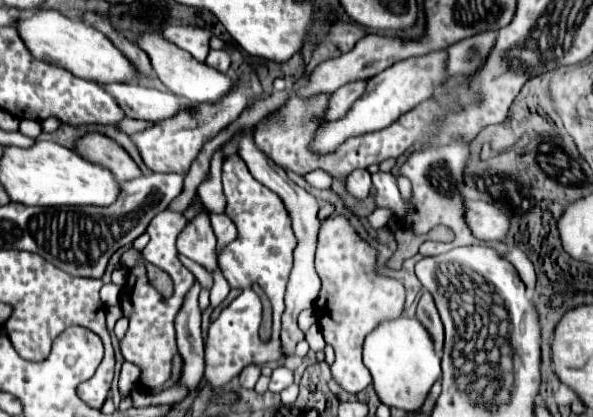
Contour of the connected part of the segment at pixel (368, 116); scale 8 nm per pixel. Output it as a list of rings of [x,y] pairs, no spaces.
[[[435,51],[435,53],[427,53],[423,57],[409,57],[409,59],[397,61],[395,65],[387,67],[383,73],[371,77],[367,81],[365,93],[353,103],[353,107],[347,111],[347,115],[343,119],[323,123],[315,131],[315,137],[309,145],[309,149],[315,155],[329,155],[339,145],[343,145],[343,141],[347,141],[351,137],[381,131],[383,127],[391,125],[403,113],[409,113],[411,109],[421,105],[427,97],[431,97],[435,83],[439,83],[445,77],[445,67],[443,67],[445,61],[447,61],[447,53]]]

